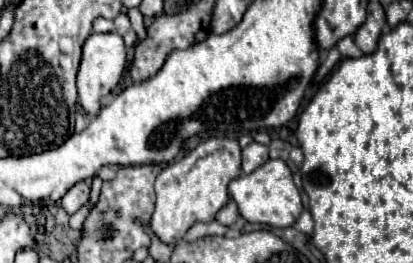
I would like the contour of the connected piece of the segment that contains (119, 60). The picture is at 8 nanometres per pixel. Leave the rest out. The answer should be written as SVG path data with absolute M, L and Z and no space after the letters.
M92 33L86 43L82 45L82 61L78 69L78 101L82 109L90 115L96 115L100 111L100 101L104 95L108 95L120 81L120 75L126 65L126 47L118 33Z

